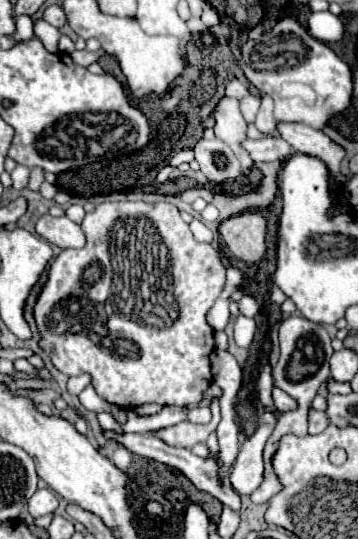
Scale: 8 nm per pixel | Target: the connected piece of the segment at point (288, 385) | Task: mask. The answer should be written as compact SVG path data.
M291 315L281 321L279 343L281 343L281 357L279 357L277 365L273 367L273 379L275 379L277 387L281 387L285 393L289 393L291 397L297 399L299 409L283 413L277 421L277 427L273 429L273 435L269 437L269 443L265 443L265 479L263 479L261 487L257 487L257 491L253 491L253 495L251 495L251 499L255 503L267 503L267 499L271 499L273 495L277 495L277 491L281 491L281 481L277 479L277 475L273 475L273 451L277 451L277 443L281 441L283 435L307 433L307 409L309 409L317 389L329 379L329 357L333 353L331 339L329 339L329 333L325 331L325 327L305 319L301 315Z

